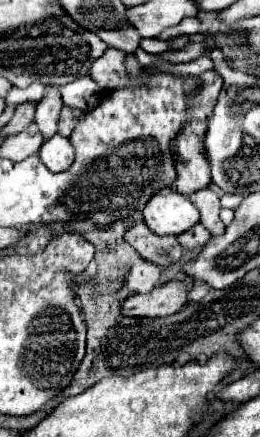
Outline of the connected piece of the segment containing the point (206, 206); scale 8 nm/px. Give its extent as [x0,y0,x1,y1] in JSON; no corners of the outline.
[189,187,225,235]

